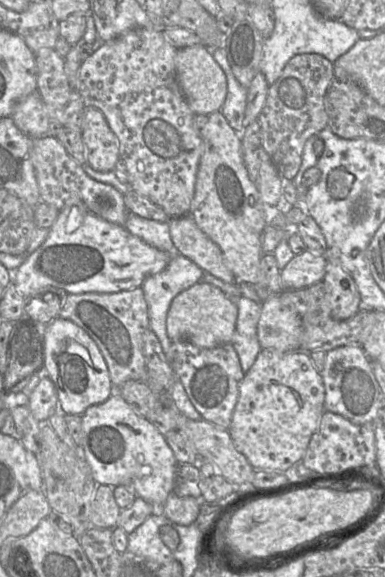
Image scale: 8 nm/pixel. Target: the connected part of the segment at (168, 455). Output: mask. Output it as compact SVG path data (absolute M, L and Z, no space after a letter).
M117 391L82 415L81 447L98 484L130 487L137 497L156 508L161 508L173 492L179 466L173 451L164 435L136 413Z

